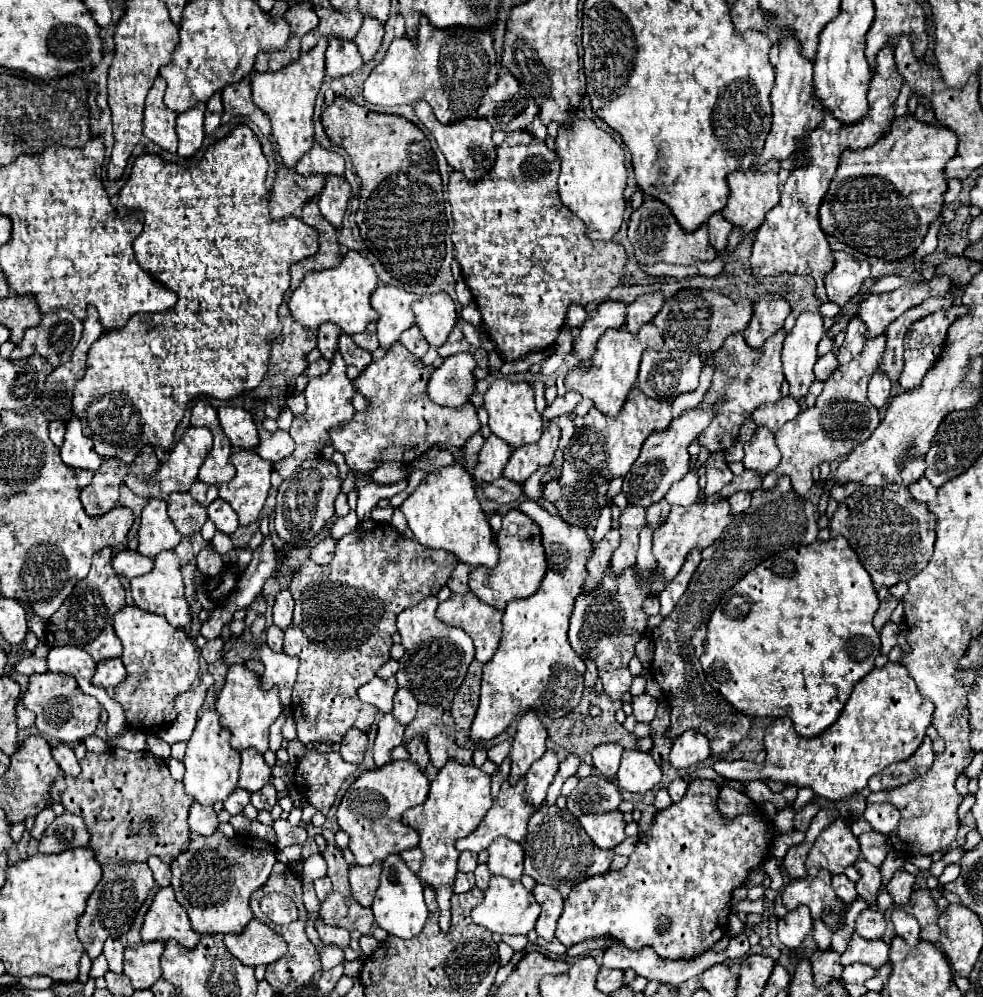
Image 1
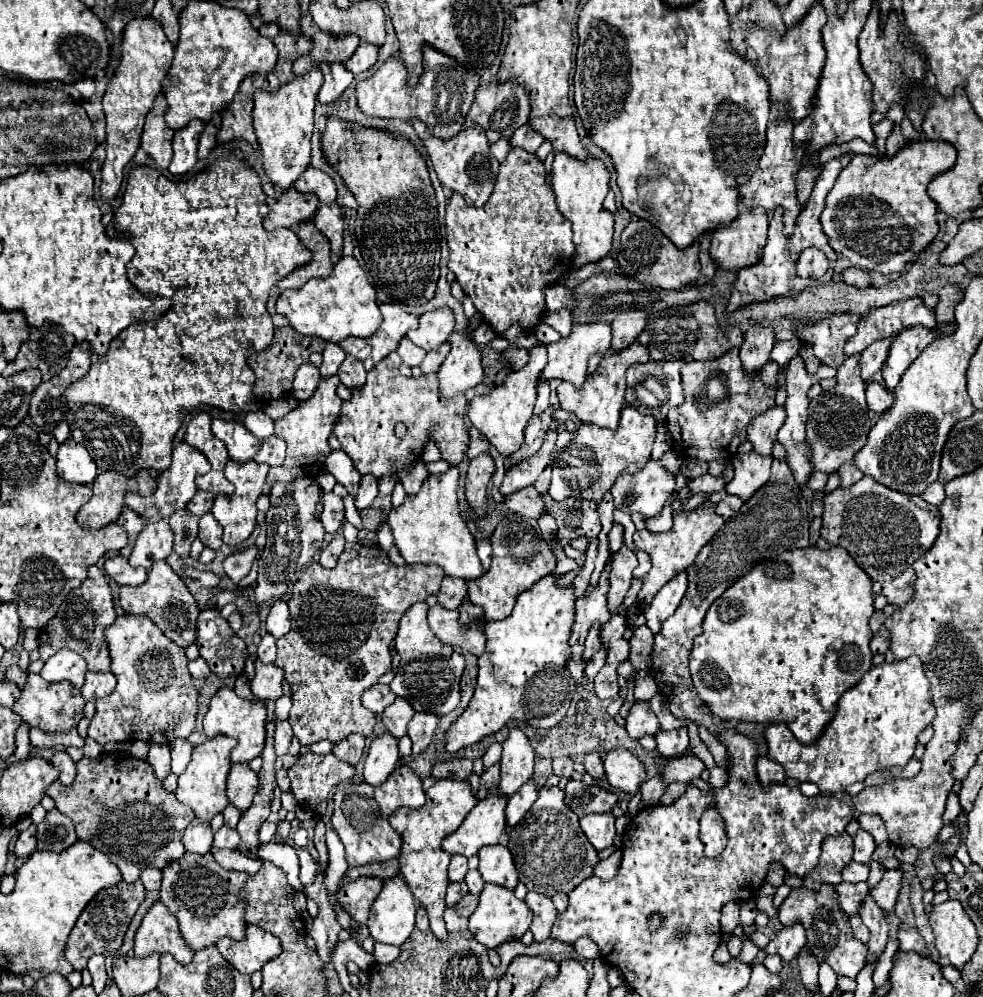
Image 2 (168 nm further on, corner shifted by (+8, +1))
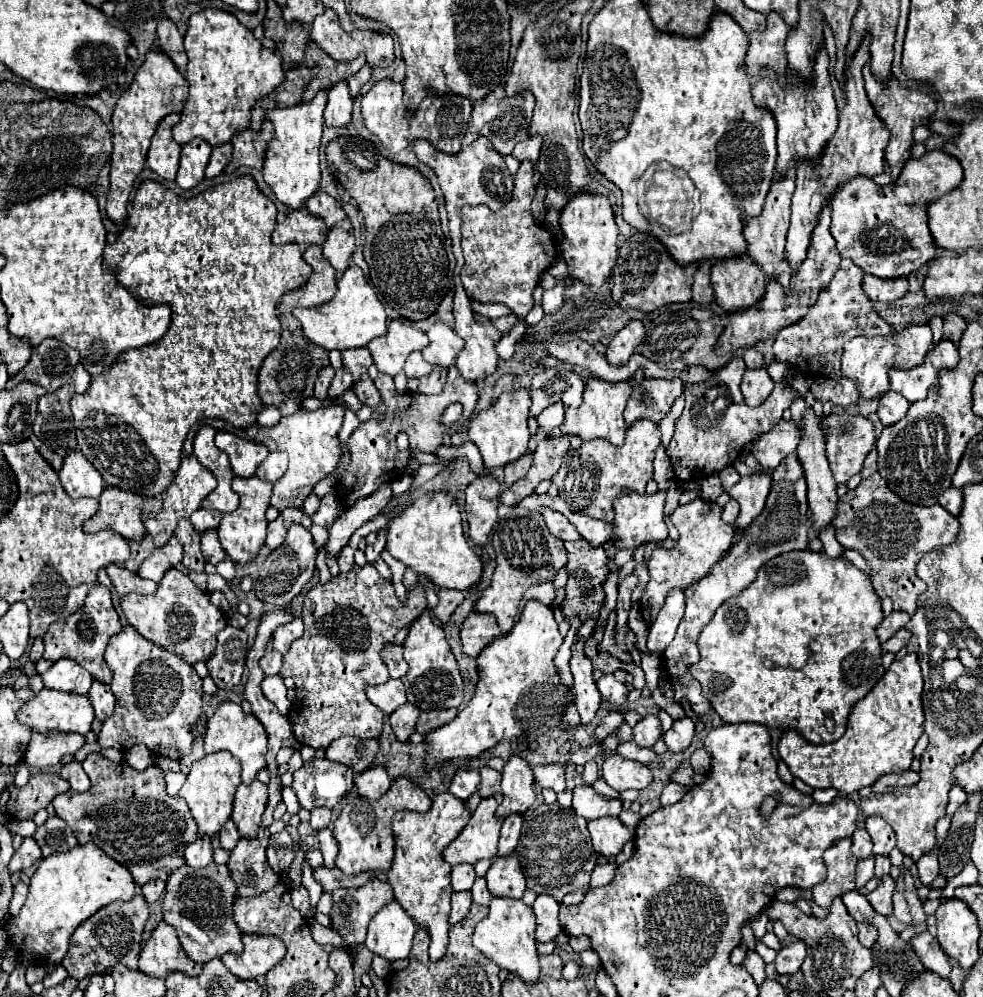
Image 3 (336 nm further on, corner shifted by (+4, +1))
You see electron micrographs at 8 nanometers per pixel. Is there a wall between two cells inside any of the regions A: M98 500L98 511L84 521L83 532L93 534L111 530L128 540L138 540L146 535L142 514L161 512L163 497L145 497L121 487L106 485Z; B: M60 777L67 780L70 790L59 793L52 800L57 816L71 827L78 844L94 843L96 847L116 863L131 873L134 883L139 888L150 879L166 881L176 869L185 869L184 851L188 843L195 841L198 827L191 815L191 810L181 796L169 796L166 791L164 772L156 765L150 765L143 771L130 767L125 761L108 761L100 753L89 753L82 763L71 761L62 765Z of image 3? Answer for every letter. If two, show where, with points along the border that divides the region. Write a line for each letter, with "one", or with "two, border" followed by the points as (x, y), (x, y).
A: one
B: two, border (81, 763), (82, 769), (88, 776), (89, 787), (84, 791), (70, 790)

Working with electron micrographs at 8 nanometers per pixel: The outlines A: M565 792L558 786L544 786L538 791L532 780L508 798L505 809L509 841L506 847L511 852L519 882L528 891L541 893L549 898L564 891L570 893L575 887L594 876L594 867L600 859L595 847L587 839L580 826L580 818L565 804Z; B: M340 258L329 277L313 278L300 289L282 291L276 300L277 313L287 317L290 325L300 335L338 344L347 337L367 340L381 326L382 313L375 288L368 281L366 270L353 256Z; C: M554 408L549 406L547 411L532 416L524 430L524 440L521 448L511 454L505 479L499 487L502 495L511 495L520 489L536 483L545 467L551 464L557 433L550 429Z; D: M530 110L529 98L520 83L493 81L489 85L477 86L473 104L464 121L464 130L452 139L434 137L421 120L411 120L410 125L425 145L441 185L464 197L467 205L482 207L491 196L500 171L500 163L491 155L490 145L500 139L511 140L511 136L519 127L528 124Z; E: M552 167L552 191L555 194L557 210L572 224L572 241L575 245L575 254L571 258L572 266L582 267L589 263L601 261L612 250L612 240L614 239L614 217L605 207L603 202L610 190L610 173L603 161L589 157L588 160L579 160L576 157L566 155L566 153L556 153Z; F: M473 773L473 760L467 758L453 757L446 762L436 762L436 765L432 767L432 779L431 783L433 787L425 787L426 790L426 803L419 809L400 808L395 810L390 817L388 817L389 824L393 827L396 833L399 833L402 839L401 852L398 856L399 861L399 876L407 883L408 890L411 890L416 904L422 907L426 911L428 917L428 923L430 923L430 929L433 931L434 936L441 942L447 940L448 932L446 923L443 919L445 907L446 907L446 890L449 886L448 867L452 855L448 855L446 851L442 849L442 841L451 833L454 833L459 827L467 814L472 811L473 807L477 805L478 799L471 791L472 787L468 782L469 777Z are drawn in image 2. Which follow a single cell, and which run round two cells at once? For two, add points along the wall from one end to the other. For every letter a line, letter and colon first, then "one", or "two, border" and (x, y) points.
A: two, border (538, 791), (536, 798), (522, 817), (512, 827), (507, 829)
B: one
C: two, border (549, 428), (540, 447), (531, 456), (512, 466)
D: two, border (464, 129), (471, 125), (477, 125), (486, 135), (490, 144)
E: one
F: two, border (433, 780), (457, 778), (467, 781)

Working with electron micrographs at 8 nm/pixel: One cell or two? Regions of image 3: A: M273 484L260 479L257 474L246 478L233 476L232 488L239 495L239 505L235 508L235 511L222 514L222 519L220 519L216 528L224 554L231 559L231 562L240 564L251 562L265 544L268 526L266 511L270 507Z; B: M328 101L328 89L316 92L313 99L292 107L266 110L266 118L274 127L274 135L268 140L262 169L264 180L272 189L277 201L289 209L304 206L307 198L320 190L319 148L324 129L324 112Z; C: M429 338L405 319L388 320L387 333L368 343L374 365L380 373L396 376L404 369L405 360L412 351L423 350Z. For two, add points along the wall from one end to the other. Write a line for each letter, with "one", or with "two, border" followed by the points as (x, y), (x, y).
A: one
B: one
C: one

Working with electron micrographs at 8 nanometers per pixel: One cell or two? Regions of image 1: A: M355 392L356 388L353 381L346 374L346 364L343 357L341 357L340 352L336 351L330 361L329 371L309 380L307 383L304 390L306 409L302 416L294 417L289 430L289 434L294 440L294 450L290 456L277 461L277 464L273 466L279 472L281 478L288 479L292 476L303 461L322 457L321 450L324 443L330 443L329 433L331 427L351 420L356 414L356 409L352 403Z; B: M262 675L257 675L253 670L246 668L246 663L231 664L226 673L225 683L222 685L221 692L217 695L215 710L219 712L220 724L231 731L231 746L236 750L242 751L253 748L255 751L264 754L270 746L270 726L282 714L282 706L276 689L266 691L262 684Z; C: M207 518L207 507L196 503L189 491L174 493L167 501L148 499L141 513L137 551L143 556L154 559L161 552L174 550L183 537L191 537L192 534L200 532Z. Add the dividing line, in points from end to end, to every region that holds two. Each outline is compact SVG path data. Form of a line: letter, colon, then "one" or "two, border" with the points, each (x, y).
A: one
B: one
C: two, border (166, 501), (166, 510), (171, 522), (184, 536)

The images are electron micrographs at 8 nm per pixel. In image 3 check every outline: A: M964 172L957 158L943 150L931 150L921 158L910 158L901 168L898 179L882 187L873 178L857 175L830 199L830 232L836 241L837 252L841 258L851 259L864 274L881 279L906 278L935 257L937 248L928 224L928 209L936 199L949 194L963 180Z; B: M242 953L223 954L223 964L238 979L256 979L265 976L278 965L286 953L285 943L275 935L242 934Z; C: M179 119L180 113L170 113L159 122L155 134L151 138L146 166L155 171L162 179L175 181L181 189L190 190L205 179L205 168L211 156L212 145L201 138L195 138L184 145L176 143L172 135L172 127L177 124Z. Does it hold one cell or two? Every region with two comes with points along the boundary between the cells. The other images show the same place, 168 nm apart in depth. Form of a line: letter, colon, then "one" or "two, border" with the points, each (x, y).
A: one
B: one
C: two, border (181, 145), (178, 163), (174, 180)

